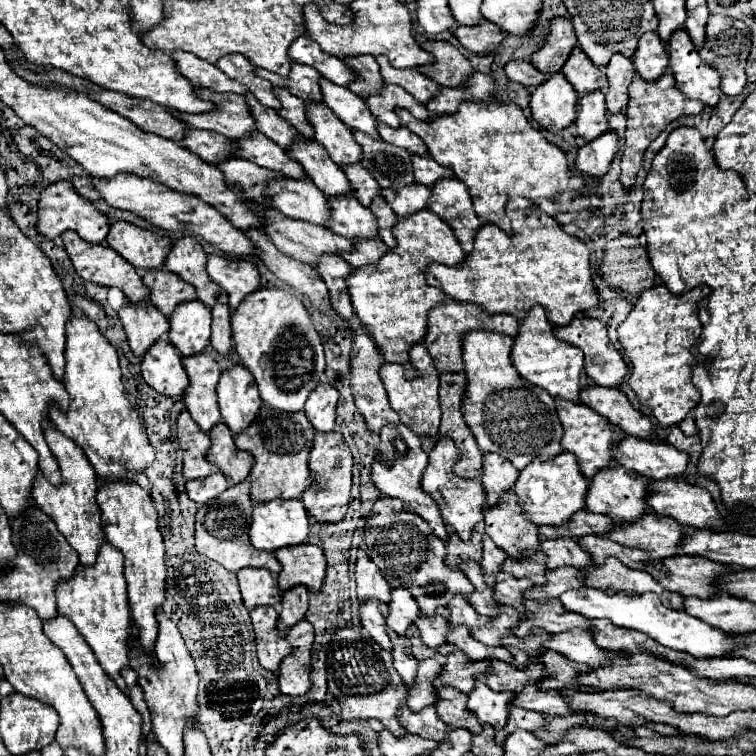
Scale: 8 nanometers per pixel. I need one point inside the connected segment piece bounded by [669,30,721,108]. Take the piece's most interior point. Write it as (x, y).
(697, 80)

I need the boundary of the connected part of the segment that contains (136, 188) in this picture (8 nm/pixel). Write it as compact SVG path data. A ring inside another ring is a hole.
M121 172L121 176L113 176L113 180L91 178L91 184L101 192L103 200L111 208L129 210L135 216L151 222L157 228L171 230L171 232L185 232L189 236L201 236L203 240L207 240L209 244L215 244L217 248L221 248L227 254L237 254L237 256L255 254L253 252L255 248L249 242L249 238L241 230L233 228L233 224L229 224L229 220L225 220L225 216L219 216L213 206L205 204L197 196L189 196L189 194L183 194L183 192L173 192L171 188L165 188L163 184L157 184L155 180L129 176L129 174L123 174L123 172Z

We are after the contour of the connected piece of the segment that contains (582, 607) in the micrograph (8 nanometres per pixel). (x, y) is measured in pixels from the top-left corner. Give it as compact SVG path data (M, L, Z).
M581 586L579 590L569 590L569 592L561 594L559 600L569 612L577 612L585 618L607 618L615 626L639 630L639 632L651 636L653 640L657 640L659 644L673 648L673 650L687 652L695 658L715 658L715 656L723 658L735 646L735 638L731 634L725 634L719 628L713 628L713 626L705 624L703 620L689 616L687 612L673 612L671 608L665 608L661 604L661 600L657 600L657 596L653 596L653 592L647 592L645 596L633 596L633 594L625 594L625 592L613 592L611 588L597 590L597 588Z

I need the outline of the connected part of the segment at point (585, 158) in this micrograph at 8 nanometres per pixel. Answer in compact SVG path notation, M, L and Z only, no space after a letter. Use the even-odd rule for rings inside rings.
M607 132L599 138L595 138L593 142L585 144L583 148L579 148L577 154L577 170L593 176L593 178L601 178L603 174L609 172L611 162L615 158L619 150L619 138L615 132Z

